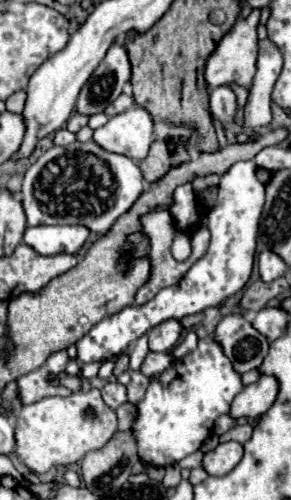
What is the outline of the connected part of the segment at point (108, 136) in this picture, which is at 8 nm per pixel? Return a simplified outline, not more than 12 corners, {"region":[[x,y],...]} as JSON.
{"region":[[136,107],[94,131],[94,143],[136,161],[148,155],[152,117]]}

